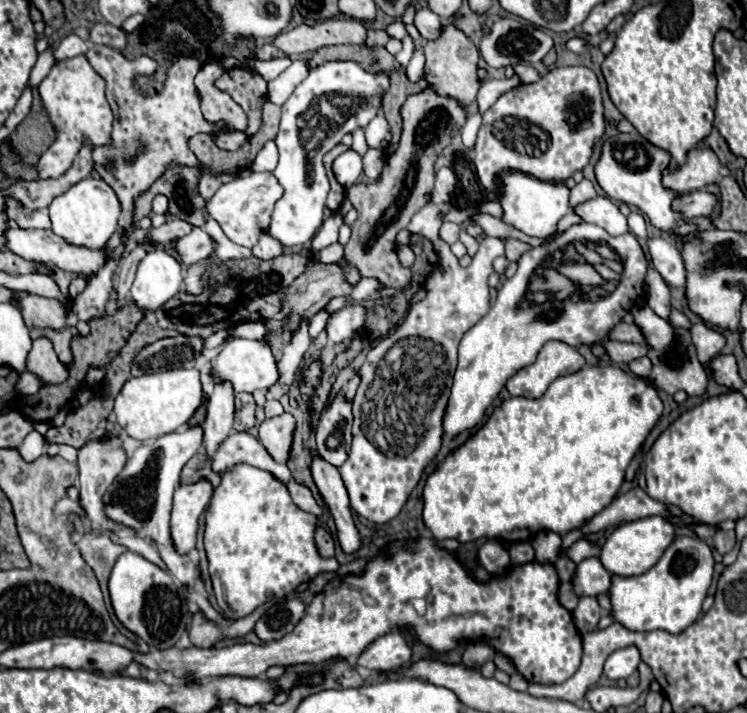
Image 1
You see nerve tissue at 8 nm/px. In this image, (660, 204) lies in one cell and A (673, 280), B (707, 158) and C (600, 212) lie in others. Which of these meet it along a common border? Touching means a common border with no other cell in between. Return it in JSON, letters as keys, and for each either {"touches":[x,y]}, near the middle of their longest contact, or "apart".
{"A":{"touches":[668,238]},"B":{"touches":[669,187]},"C":{"touches":[611,199]}}

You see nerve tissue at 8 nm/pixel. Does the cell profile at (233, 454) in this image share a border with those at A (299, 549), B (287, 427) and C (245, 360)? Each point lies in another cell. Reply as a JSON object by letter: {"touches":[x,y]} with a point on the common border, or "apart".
{"A":{"touches":[257,468]},"B":{"touches":[269,453]},"C":"apart"}

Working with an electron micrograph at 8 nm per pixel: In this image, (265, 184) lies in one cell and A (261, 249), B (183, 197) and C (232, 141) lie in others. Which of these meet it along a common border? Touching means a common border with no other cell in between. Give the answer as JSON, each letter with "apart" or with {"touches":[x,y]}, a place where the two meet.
{"A":{"touches":[257,239]},"B":{"touches":[206,210]},"C":"apart"}

